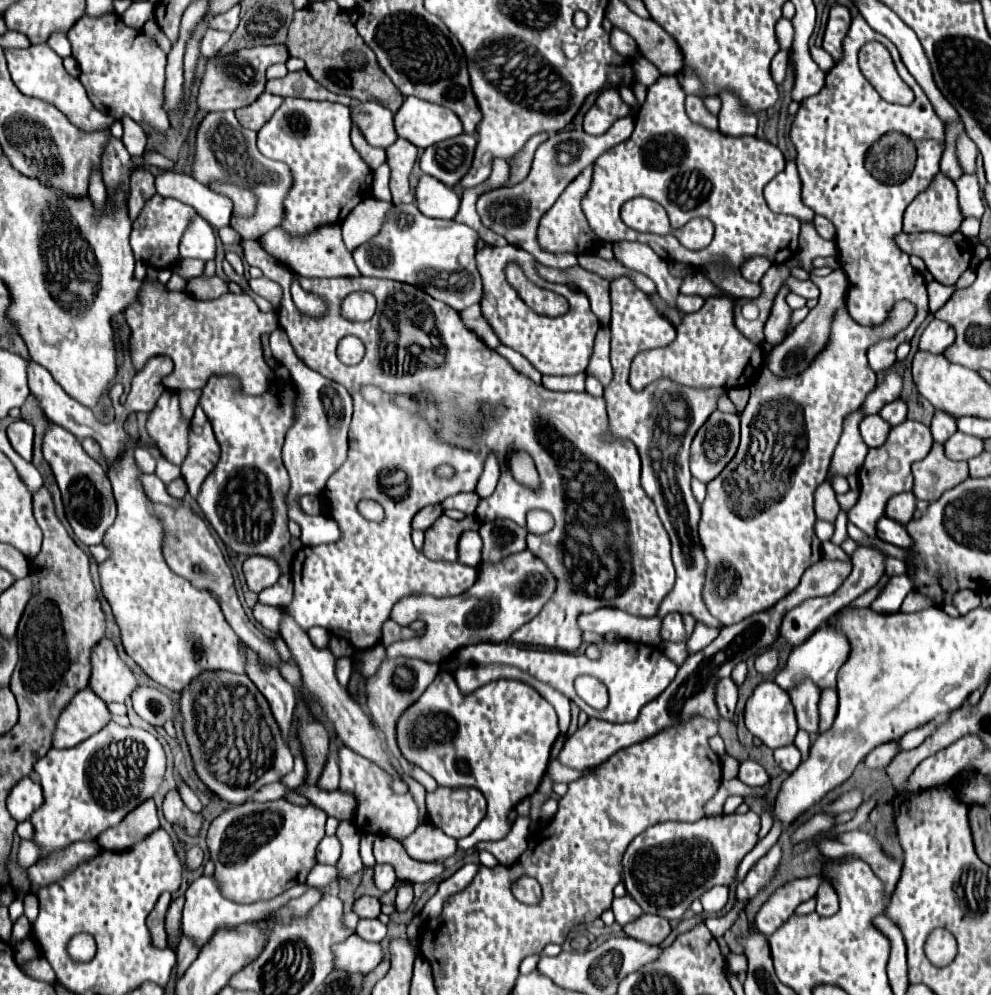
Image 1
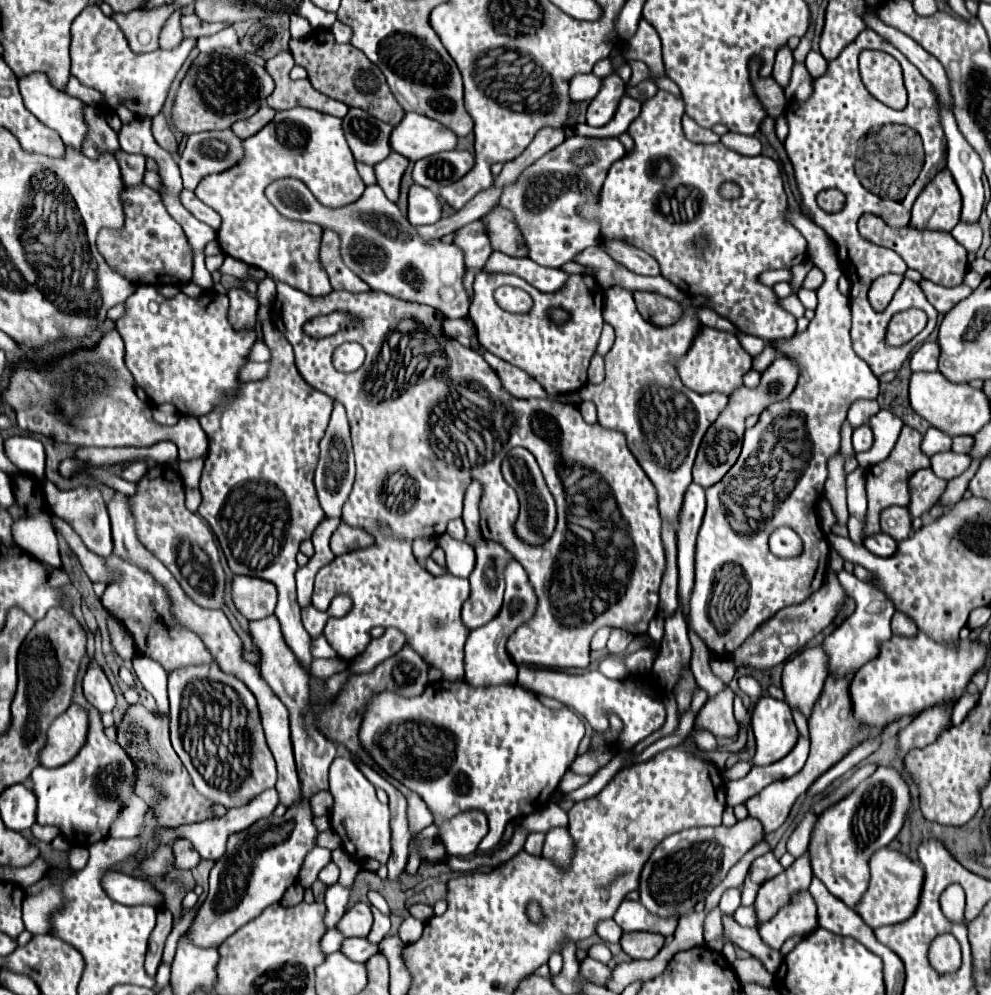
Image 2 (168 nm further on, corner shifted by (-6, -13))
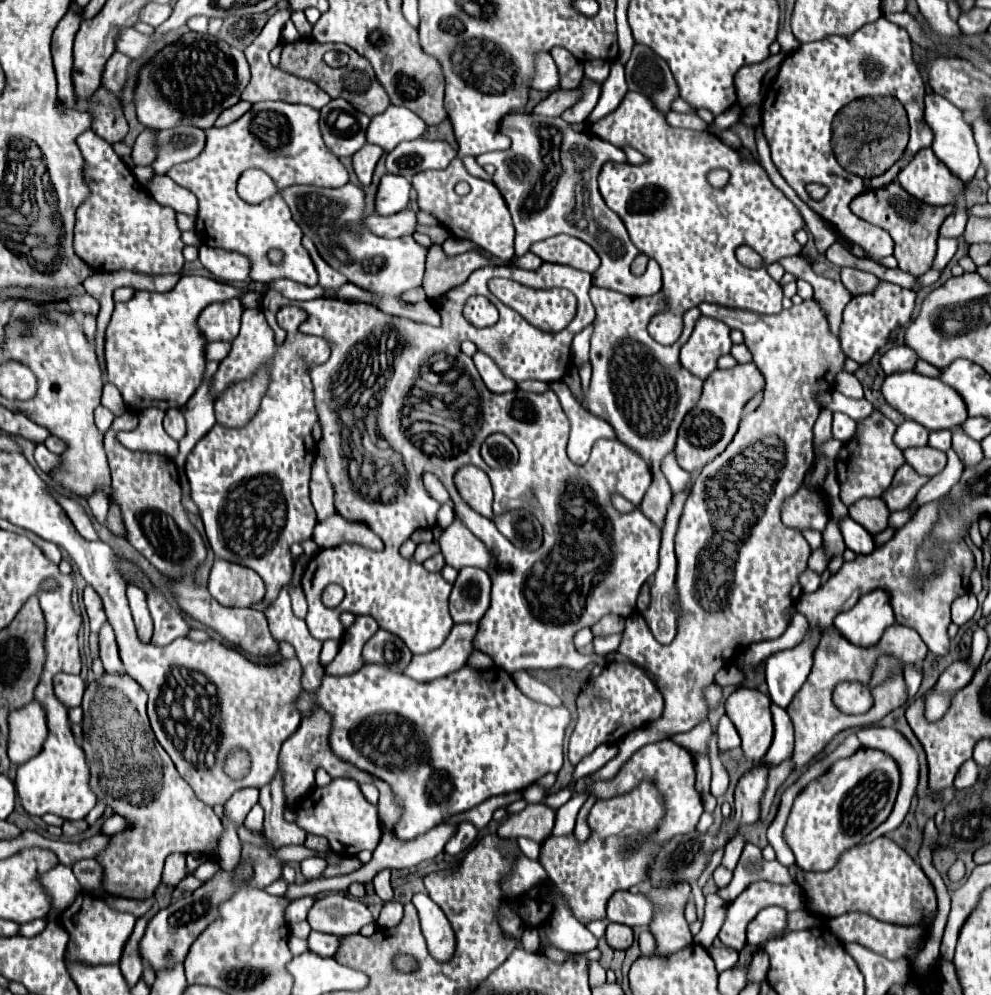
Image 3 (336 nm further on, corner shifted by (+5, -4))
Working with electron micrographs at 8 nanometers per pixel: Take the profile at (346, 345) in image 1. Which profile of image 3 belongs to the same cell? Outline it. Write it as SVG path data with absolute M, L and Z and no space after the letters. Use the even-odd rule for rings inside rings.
M257 307L245 309L241 319L241 333L233 339L233 349L221 361L217 373L211 377L211 395L213 399L217 399L221 393L227 391L229 385L253 377L261 367L267 367L269 373L271 371L275 371L275 375L279 373L279 383L275 379L275 389L273 389L273 379L269 377L269 389L261 399L259 411L245 427L231 429L221 423L215 423L213 429L189 453L185 465L185 475L191 483L191 497L205 523L205 533L213 553L223 561L237 563L257 571L265 581L267 587L265 599L269 603L277 599L281 587L287 583L287 579L291 579L293 559L289 547L293 543L301 543L303 539L309 539L317 523L315 509L311 507L309 501L309 471L311 471L311 459L315 457L315 443L311 437L311 429L315 423L319 423L319 417L315 411L313 385L307 375L305 353L311 353L311 363L325 363L331 355L331 345L323 337L307 337L301 335L299 331L291 335L289 343L277 345L275 333L265 321L262 310Z

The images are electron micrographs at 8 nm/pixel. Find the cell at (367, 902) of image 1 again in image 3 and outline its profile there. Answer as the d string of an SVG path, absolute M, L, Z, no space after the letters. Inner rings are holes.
M337 893L317 899L315 907L311 907L307 915L307 921L313 931L353 935L359 933L363 925L371 923L373 917L359 899L353 899L347 893Z

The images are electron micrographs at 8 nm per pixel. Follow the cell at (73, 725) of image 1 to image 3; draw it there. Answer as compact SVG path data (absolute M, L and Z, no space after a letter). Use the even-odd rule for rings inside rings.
M33 701L19 711L11 711L11 761L15 765L21 765L39 755L47 735L47 711L39 701Z

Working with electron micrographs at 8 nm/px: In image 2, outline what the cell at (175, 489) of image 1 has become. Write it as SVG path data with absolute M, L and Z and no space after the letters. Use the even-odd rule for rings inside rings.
M186 488L186 508L190 508L190 512L196 512L200 506L200 490L198 488Z

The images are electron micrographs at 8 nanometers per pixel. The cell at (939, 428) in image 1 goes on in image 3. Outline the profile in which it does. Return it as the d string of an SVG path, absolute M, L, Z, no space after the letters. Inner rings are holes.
M903 421L897 431L895 431L895 445L899 449L909 449L909 447L919 447L919 445L927 445L929 439L929 429L923 427L921 423L915 421Z

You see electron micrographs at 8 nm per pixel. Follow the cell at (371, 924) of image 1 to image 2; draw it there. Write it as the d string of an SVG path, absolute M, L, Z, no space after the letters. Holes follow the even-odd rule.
M346 938L342 942L340 952L344 956L348 956L350 960L364 964L370 956L374 956L378 952L378 946L376 944L370 944L366 938Z

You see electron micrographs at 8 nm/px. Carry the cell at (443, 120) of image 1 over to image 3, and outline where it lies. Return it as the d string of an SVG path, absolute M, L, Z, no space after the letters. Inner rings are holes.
M389 105L381 115L371 119L371 127L367 129L367 141L375 143L379 147L385 147L385 151L393 151L401 141L413 141L413 139L421 139L425 137L427 131L427 123L415 115L411 109L407 107L397 107L397 105Z

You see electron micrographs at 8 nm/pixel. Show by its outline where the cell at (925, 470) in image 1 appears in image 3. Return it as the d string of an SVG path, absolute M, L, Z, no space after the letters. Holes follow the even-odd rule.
M903 465L897 469L895 479L893 479L893 489L887 489L883 495L883 501L891 511L905 509L917 495L917 491L929 481L929 477L923 477L913 471L911 465Z

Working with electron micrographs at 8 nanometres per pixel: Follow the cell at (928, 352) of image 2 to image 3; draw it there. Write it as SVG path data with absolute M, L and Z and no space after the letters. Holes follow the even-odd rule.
M899 345L899 347L893 347L889 349L883 357L881 357L881 367L887 375L891 373L897 373L897 371L911 371L915 369L919 357L917 353L907 347L907 345Z

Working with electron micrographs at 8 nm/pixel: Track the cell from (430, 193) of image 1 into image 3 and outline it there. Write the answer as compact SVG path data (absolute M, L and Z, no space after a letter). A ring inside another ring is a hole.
M385 175L381 179L377 191L377 213L379 215L395 215L409 207L409 191L411 181L401 175Z

